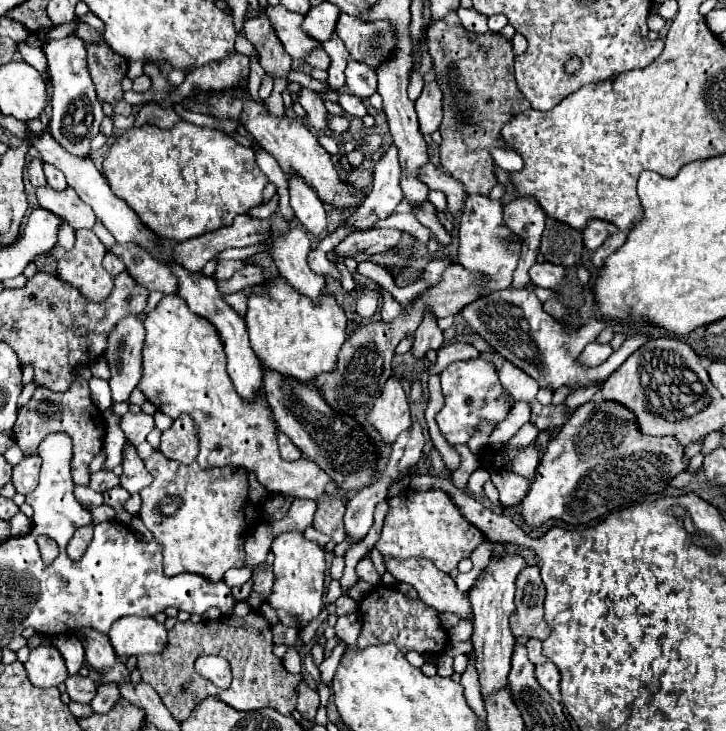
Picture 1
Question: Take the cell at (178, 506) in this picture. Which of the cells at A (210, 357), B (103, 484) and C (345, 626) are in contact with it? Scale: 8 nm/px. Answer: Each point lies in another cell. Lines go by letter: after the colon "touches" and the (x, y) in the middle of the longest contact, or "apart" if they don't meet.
A: touches (237, 466)
B: apart
C: apart

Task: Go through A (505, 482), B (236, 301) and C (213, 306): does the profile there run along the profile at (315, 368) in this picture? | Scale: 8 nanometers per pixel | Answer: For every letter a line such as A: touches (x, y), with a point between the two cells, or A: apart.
A: apart
B: touches (246, 302)
C: touches (250, 345)

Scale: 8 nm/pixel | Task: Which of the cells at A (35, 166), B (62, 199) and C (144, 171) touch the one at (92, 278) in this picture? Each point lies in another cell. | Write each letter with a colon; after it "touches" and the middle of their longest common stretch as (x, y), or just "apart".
A: apart
B: touches (84, 228)
C: apart

